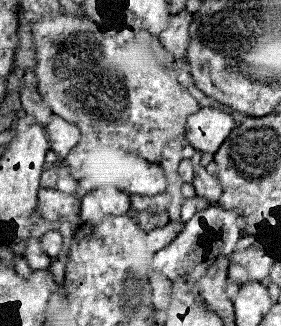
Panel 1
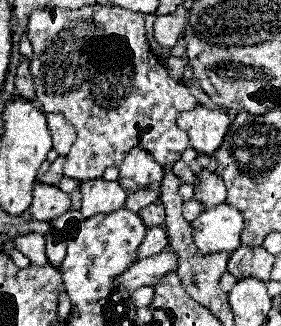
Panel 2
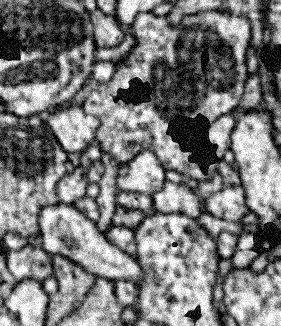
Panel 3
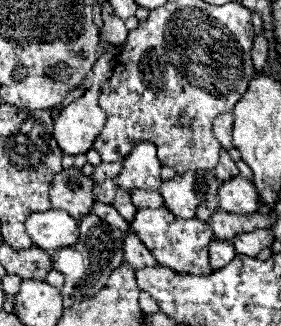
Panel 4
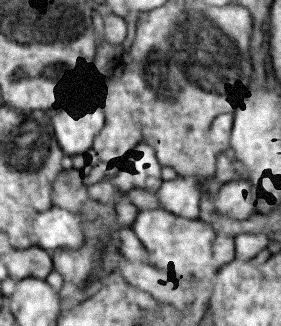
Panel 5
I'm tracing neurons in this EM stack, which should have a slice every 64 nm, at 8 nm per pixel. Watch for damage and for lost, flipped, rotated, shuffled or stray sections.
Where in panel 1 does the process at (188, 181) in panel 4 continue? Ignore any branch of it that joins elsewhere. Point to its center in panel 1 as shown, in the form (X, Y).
(105, 202)

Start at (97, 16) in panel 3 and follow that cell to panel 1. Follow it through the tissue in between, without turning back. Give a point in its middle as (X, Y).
(176, 40)

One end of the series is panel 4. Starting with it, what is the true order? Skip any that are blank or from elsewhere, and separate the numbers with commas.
4, 5, 2, 3, 1

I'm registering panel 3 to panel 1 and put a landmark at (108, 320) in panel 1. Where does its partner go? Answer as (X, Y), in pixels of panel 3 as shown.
(172, 320)

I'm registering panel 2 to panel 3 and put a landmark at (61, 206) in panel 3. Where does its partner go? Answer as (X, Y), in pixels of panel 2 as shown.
(219, 206)

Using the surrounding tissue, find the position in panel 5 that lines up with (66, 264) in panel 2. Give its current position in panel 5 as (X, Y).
(214, 264)

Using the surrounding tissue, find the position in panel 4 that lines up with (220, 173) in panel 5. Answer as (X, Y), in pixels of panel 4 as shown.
(220, 173)

